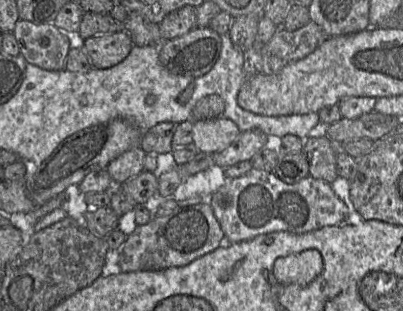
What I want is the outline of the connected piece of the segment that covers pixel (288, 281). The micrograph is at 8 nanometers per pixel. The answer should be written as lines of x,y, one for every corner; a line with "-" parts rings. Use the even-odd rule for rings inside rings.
316,249
278,258
274,263
276,279
284,285
305,287
310,284
324,268
323,257

